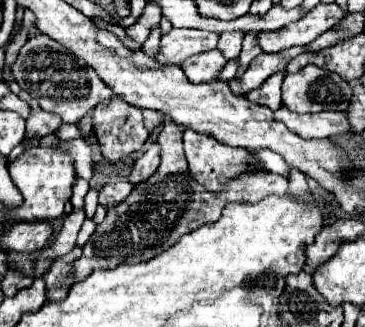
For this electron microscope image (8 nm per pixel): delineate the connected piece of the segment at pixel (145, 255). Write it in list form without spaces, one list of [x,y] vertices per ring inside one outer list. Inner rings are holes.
[[[165,121],[159,133],[161,165],[147,181],[137,185],[133,193],[107,211],[105,221],[95,229],[89,243],[83,247],[81,259],[73,263],[73,277],[85,279],[95,269],[113,269],[121,263],[149,261],[157,253],[169,249],[181,235],[195,231],[205,223],[213,223],[221,217],[227,203],[257,203],[267,195],[285,195],[289,181],[281,175],[263,171],[247,173],[229,181],[221,193],[209,193],[203,185],[191,179],[187,159],[183,153],[183,127],[173,121]]]

